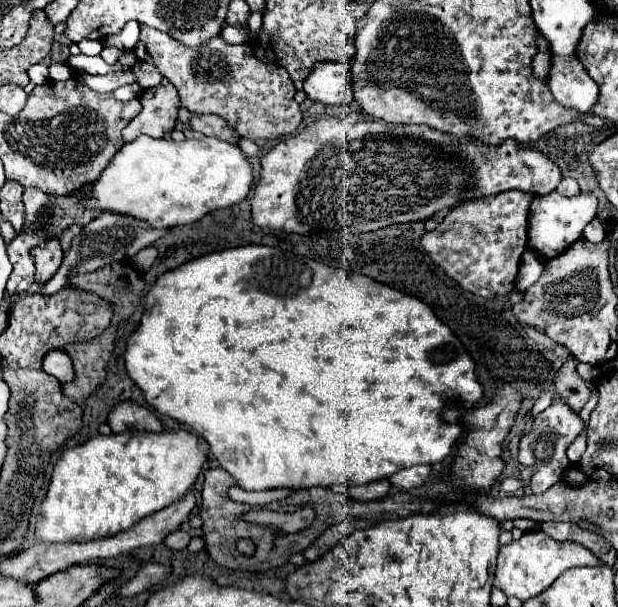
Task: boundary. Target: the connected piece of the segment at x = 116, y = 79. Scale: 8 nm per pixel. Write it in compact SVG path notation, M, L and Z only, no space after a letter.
M128 70L128 72L112 72L112 74L106 74L106 76L90 76L90 74L86 74L80 80L88 88L92 88L96 92L112 92L122 84L134 84L136 76Z

